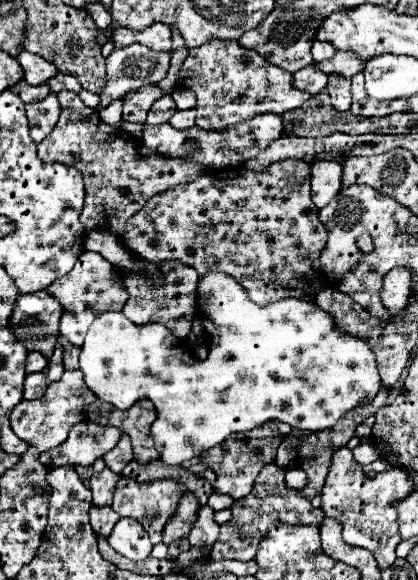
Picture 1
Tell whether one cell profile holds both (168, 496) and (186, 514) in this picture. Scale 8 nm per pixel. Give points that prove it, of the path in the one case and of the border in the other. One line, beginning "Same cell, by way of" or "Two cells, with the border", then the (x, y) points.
Two cells, with the border (162, 543), (165, 526), (176, 512), (179, 500), (183, 492), (186, 491)

